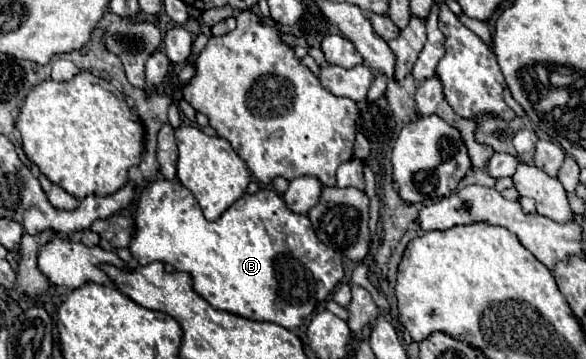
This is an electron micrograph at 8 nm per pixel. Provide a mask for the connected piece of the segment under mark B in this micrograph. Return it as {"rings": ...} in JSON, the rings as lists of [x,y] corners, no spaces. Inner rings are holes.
{"rings":[[[177,178],[155,180],[141,192],[135,204],[135,236],[131,238],[129,250],[141,266],[163,262],[171,264],[177,272],[189,274],[193,290],[213,308],[249,320],[275,322],[289,330],[301,326],[343,278],[341,256],[315,236],[309,216],[291,212],[283,198],[267,188],[261,188],[255,194],[243,194],[215,222],[209,222],[201,214],[195,196]]]}

